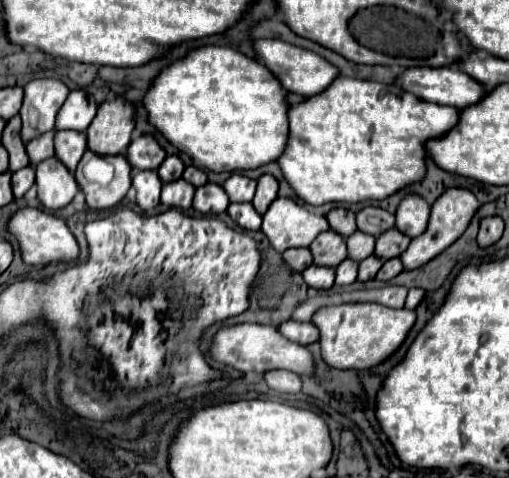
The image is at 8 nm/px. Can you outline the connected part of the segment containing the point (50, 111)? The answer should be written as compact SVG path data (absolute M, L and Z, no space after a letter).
M55 78L31 80L25 84L21 116L21 140L29 142L55 128L55 114L63 106L69 88Z

